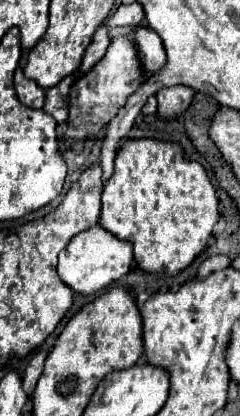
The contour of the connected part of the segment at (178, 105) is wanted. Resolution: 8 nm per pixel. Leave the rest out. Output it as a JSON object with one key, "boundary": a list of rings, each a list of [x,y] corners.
{"boundary":[[[170,86],[158,90],[158,114],[162,118],[174,118],[178,112],[186,110],[192,96],[196,94],[190,86]]]}

